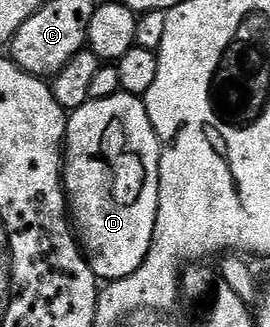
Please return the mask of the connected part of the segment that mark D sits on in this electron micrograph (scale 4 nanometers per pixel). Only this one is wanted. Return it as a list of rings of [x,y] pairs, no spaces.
[[[120,93],[92,99],[70,112],[61,170],[69,219],[96,280],[114,281],[137,273],[151,251],[159,208],[159,138],[149,121],[146,102],[138,95]]]

